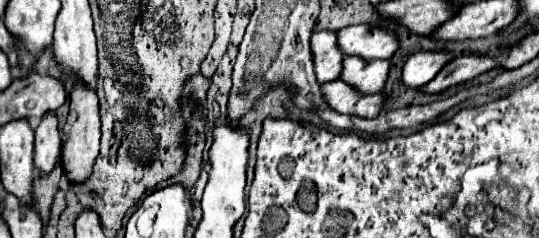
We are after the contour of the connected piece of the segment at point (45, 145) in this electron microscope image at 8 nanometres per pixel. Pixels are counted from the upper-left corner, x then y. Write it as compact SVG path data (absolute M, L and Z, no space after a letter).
M51 110L39 120L39 126L35 128L35 164L43 174L53 170L55 160L61 152L59 146L61 136L57 128L57 114Z

